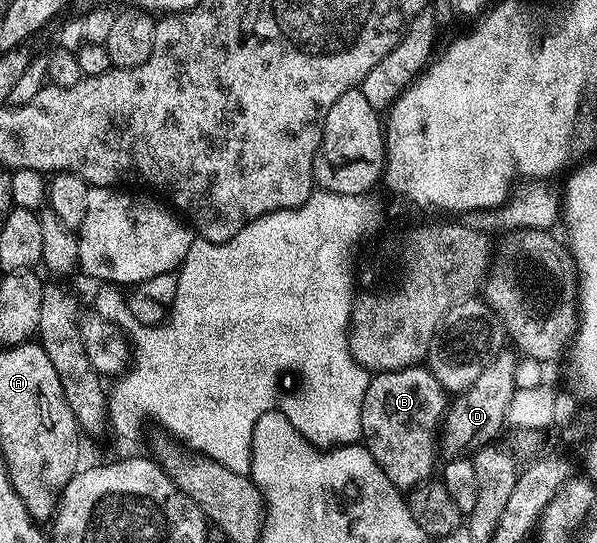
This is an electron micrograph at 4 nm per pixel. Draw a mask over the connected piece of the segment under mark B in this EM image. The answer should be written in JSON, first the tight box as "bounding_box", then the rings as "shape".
{"bounding_box":[361,365,447,492],"shape":[[[425,365],[375,373],[371,377],[368,392],[364,392],[361,441],[397,490],[409,492],[433,475],[430,473],[434,470],[438,436],[447,405],[447,391]]]}

